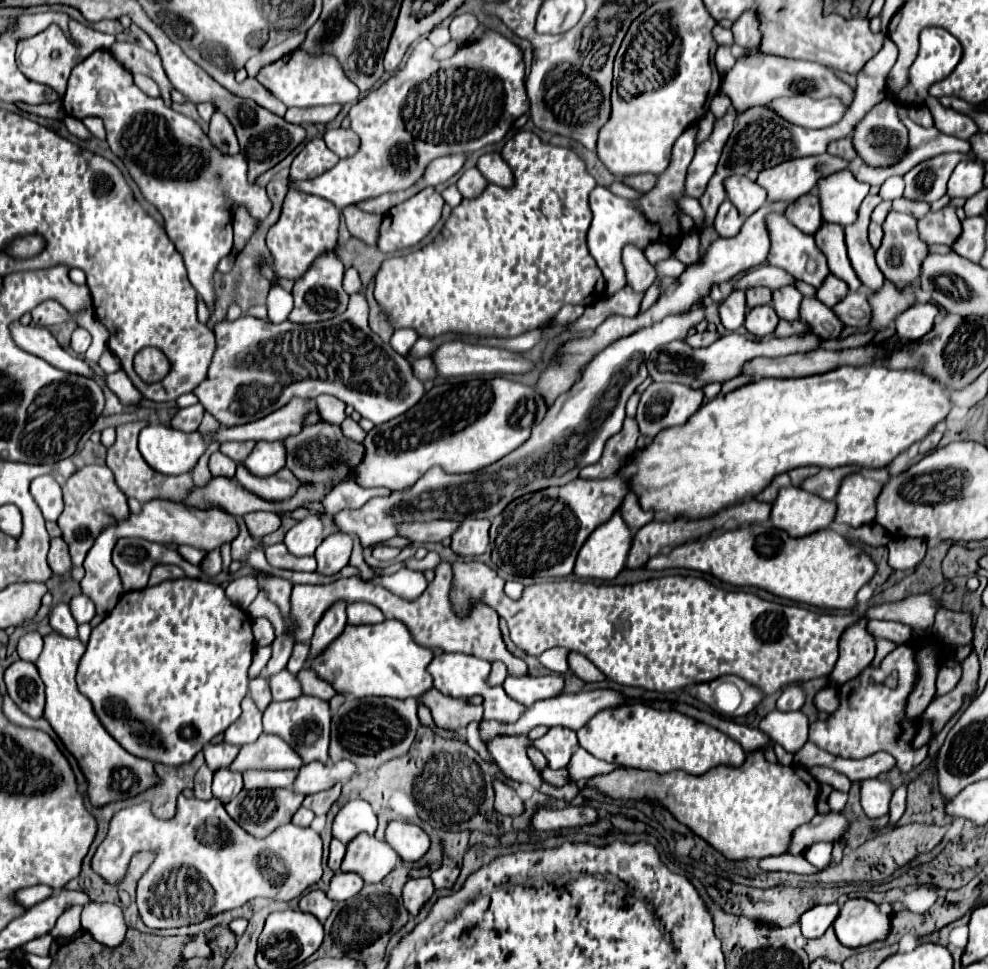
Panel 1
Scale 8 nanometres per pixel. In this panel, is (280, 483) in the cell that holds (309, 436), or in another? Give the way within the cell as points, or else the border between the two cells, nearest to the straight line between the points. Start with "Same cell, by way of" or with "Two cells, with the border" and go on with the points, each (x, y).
Two cells, with the border (286, 467), (295, 476), (297, 476), (299, 480), (302, 480), (307, 484)

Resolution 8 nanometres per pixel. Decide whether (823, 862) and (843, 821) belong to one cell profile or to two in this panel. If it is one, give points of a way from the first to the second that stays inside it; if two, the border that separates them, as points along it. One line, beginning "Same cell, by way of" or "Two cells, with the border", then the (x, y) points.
Two cells, with the border (803, 855), (807, 848), (810, 848), (813, 844), (816, 844), (817, 842), (827, 841), (834, 843)

